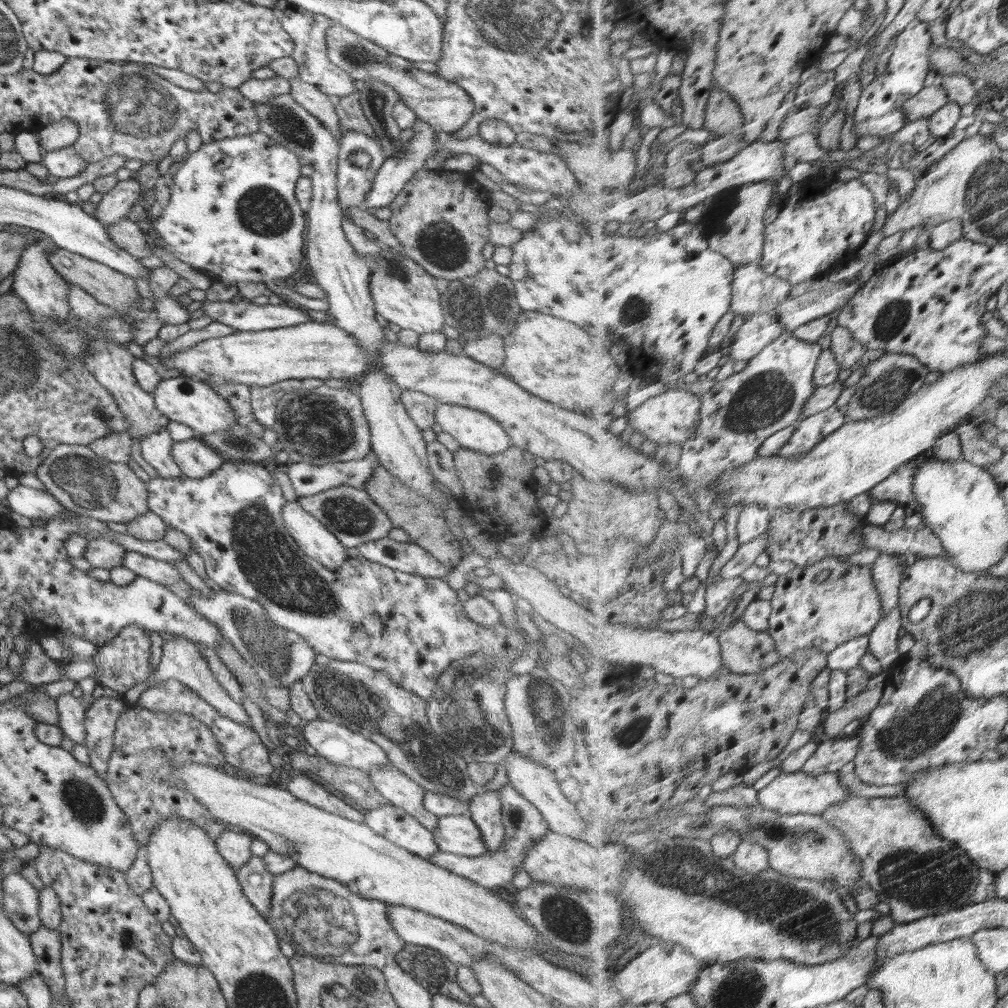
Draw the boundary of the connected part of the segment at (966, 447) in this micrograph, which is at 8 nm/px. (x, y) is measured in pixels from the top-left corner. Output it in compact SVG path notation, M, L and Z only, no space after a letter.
M970 417L964 418L956 427L956 431L961 434L964 459L980 467L994 465L1006 454L1002 448L986 441L979 434L979 428L974 421L970 421Z

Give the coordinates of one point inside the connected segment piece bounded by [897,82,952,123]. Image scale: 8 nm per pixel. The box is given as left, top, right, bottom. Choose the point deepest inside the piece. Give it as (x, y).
(929, 101)

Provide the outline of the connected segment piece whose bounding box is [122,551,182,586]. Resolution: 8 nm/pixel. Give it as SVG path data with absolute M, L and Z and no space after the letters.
M130 551L125 554L122 566L128 568L137 576L148 578L148 580L162 585L176 586L182 581L181 574L172 563L161 561L136 551Z

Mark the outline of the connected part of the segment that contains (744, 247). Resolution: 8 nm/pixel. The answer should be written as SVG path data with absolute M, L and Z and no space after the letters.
M779 179L760 183L751 183L742 187L729 188L713 197L704 200L704 213L700 219L712 234L711 248L724 254L736 268L748 265L760 265L764 260L766 248L766 212L774 204L773 198L778 190Z

